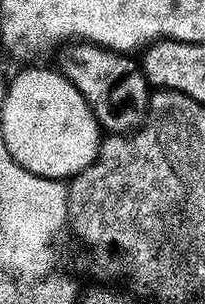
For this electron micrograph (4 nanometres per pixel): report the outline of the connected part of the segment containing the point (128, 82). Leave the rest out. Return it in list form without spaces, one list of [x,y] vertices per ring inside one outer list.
[[[84,41],[66,47],[59,71],[89,102],[100,130],[110,131],[113,137],[125,137],[138,130],[146,122],[151,98],[149,81],[138,60],[136,63],[128,54]]]

